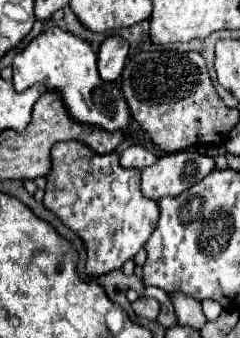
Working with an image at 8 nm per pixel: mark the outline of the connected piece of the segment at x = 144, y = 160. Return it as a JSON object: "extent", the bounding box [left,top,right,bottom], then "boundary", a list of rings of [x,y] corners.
{"extent":[120,144,158,170],"boundary":[[[132,144],[120,154],[120,164],[124,168],[138,168],[138,170],[142,170],[146,166],[152,166],[156,160],[158,160],[158,156],[152,150],[140,146],[140,144]]]}

